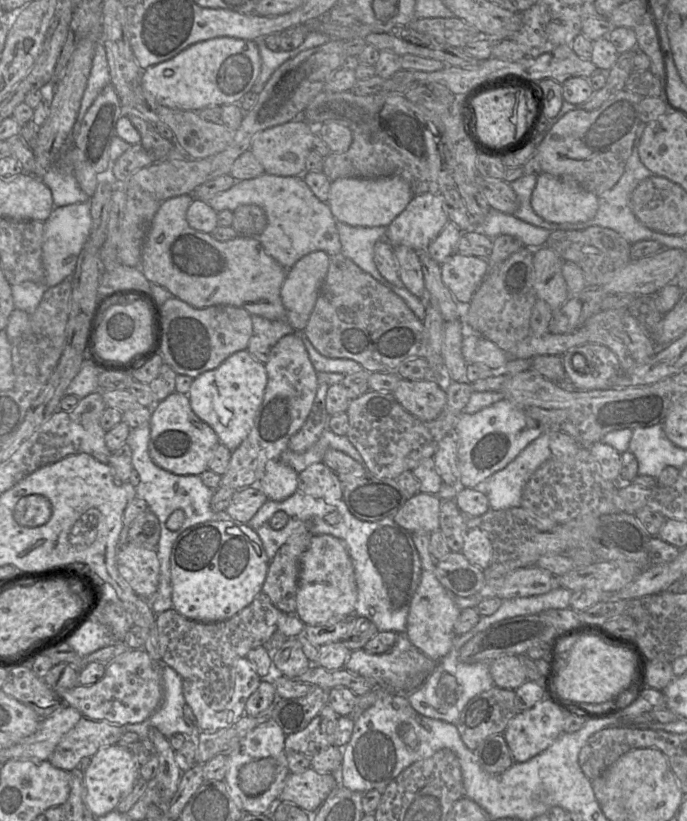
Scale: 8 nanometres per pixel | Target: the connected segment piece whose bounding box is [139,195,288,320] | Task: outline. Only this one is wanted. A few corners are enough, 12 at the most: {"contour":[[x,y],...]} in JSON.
{"contour":[[160,202],[144,276],[195,308],[284,319],[288,270],[255,237],[190,227]]}

